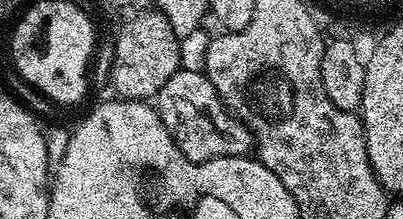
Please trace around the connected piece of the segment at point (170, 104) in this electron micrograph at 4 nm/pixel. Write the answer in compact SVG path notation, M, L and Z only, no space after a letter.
M180 69L172 77L168 77L156 96L156 110L180 153L193 163L219 159L222 155L251 154L254 137L250 134L249 127L222 104L222 98L216 93L212 81L208 81L202 71Z

